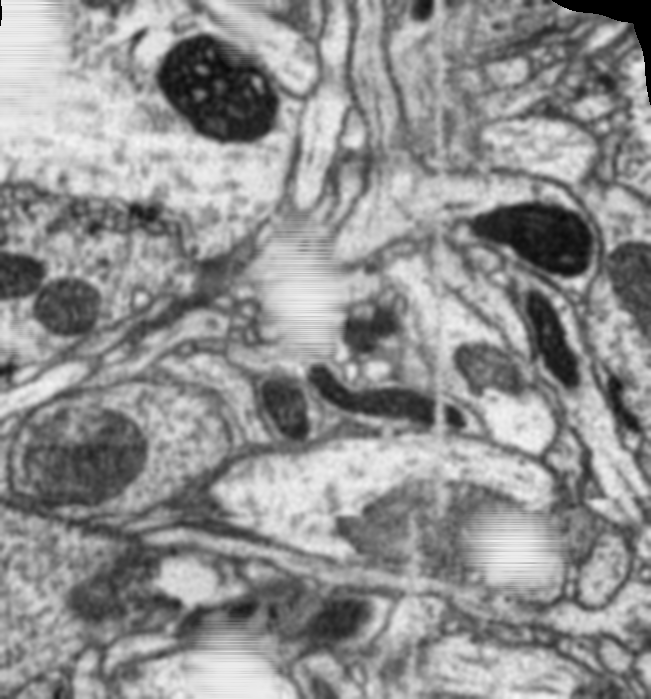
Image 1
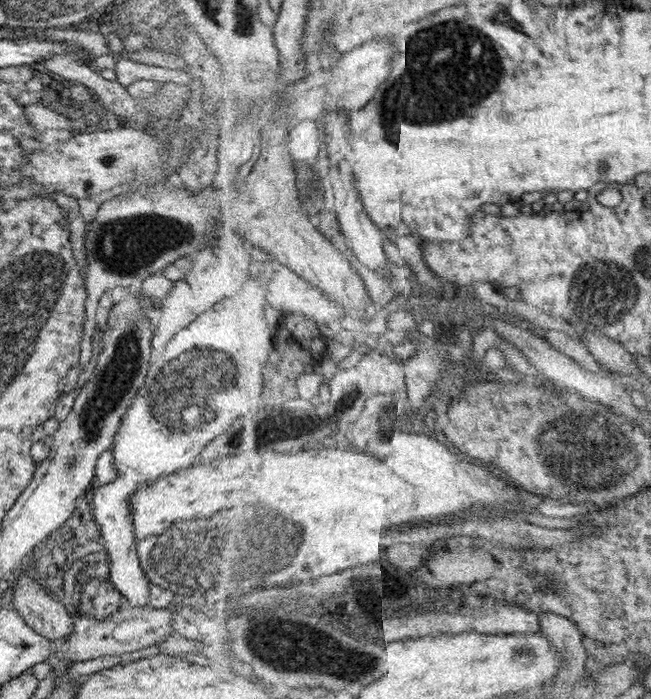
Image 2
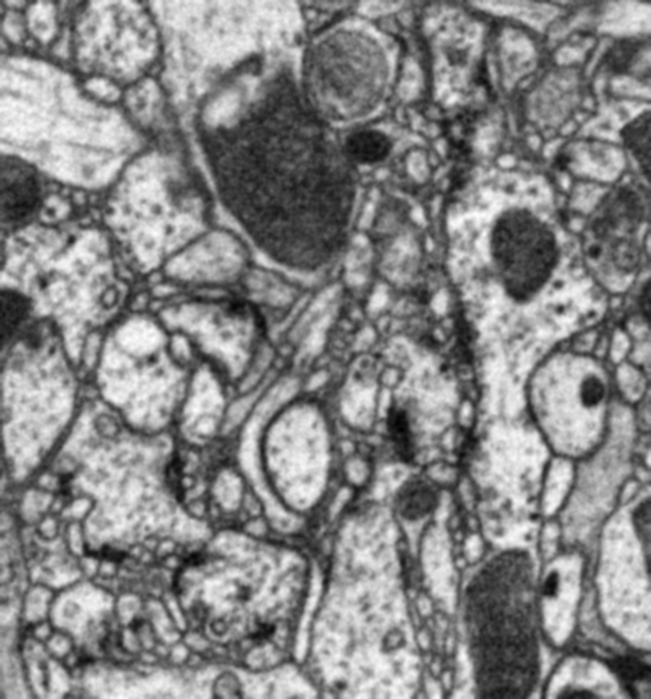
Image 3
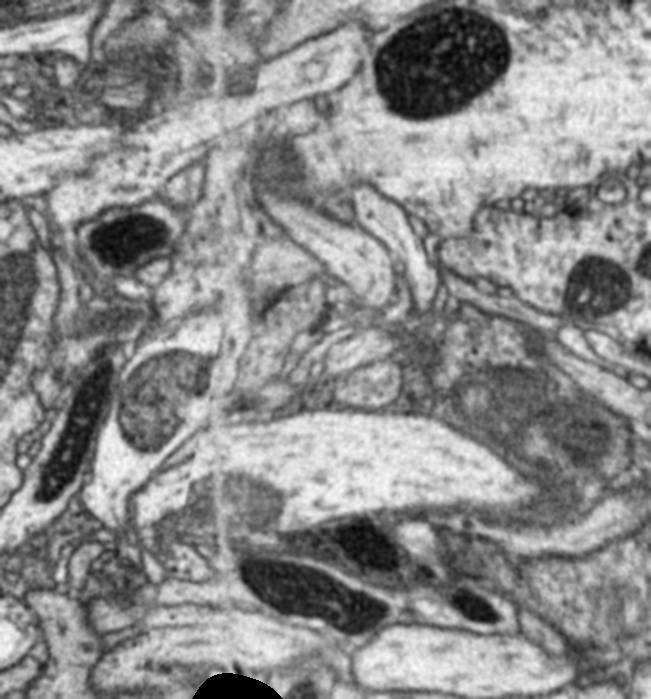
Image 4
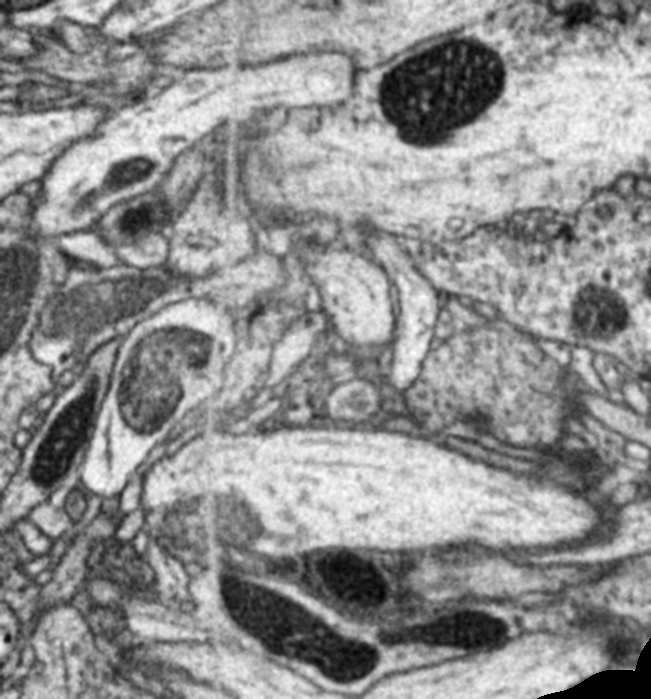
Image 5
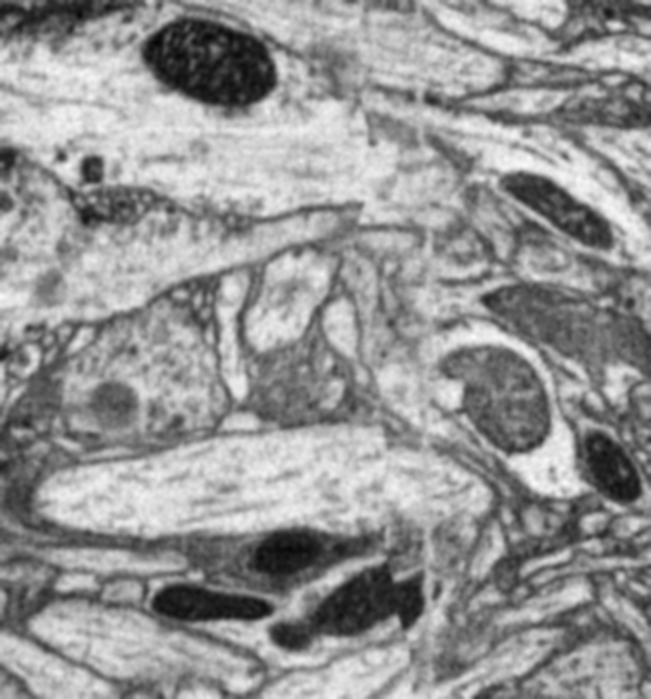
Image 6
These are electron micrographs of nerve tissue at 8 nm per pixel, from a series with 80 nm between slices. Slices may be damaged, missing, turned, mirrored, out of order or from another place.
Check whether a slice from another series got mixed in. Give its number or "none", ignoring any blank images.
3

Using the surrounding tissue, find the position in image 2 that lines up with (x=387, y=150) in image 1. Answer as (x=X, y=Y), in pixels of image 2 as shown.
(x=277, y=163)

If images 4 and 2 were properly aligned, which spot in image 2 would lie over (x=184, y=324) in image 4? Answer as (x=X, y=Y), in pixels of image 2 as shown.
(x=200, y=317)

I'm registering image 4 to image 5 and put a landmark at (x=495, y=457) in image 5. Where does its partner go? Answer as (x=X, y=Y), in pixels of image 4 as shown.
(x=494, y=431)

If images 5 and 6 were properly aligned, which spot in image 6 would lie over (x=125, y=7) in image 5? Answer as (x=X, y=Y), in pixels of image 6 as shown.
(x=515, y=24)

